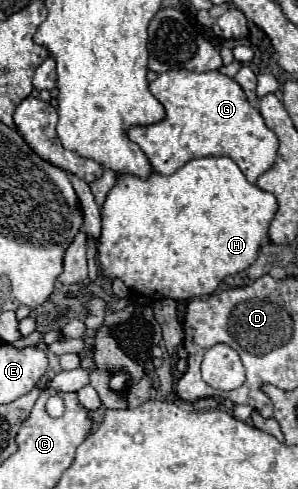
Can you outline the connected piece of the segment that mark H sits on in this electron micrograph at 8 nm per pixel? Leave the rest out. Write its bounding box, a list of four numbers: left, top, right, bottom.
[98,158,278,300]

